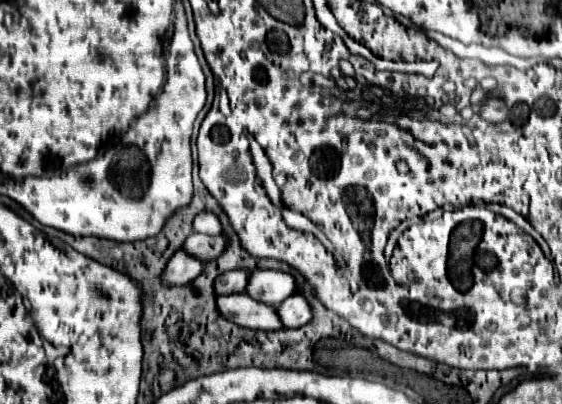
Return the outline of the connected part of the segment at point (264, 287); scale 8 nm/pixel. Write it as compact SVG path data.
M253 271L249 277L247 293L261 303L279 307L287 297L297 291L295 277L283 271Z

